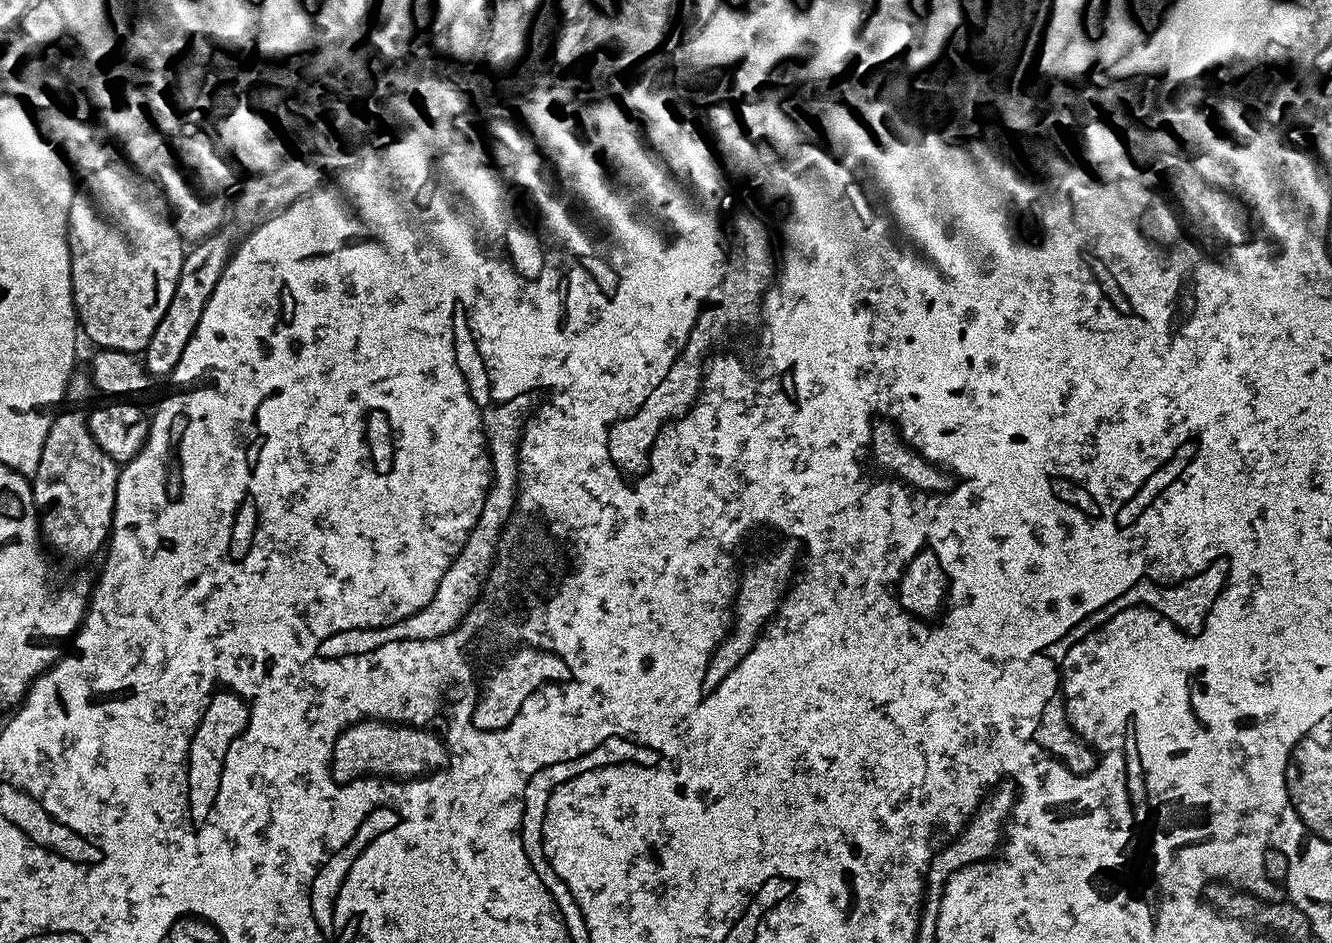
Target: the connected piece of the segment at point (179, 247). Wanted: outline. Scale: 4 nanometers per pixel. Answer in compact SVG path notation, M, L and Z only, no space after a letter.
M117 162L87 173L86 180L72 199L68 215L72 297L78 328L96 343L97 349L113 348L140 354L150 342L158 322L162 322L162 314L166 314L178 286L186 244L176 232L161 185L147 175L127 163Z

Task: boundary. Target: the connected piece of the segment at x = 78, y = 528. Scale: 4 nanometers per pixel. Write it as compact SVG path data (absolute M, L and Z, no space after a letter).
M76 408L70 409L69 412L57 411L52 418L50 434L46 434L46 446L42 446L38 470L30 477L32 501L36 503L36 514L40 518L40 535L43 543L53 553L56 551L68 560L88 560L96 551L99 553L107 545L112 531L117 475L116 461L102 450L102 446L94 442L87 415L83 411L80 413Z

